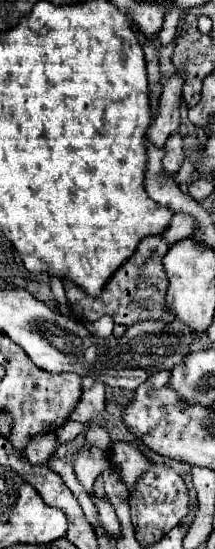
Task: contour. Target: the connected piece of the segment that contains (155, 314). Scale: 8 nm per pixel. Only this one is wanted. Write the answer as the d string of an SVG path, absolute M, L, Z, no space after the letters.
M158 236L144 238L138 244L136 252L112 274L108 284L104 284L100 296L92 296L90 298L90 294L86 294L74 282L64 280L64 290L66 290L68 308L70 308L72 316L78 322L92 324L100 316L110 314L114 318L114 336L118 336L118 338L132 324L142 322L142 320L162 320L164 324L172 322L174 316L166 312L166 300L164 300L166 288L168 288L168 280L166 280L166 270L162 268L162 258L166 256L166 252L168 252L168 244L162 238L158 238Z

